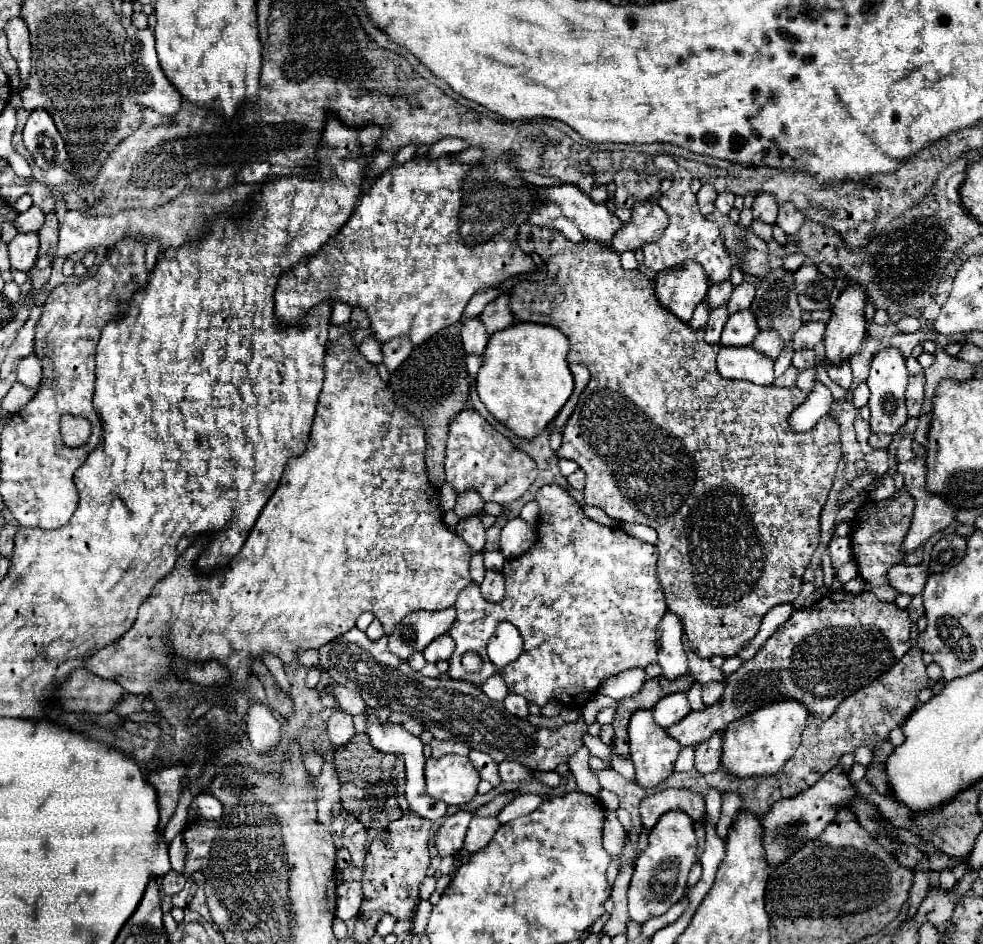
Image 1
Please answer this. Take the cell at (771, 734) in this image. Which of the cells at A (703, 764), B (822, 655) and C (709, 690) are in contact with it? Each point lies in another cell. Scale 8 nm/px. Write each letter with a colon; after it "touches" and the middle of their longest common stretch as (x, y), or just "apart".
A: touches (721, 749)
B: touches (767, 705)
C: apart

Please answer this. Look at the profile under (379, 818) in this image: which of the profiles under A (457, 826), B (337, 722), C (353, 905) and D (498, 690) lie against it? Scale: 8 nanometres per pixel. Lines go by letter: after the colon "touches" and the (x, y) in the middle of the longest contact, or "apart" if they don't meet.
A: apart
B: touches (345, 743)
C: apart
D: apart

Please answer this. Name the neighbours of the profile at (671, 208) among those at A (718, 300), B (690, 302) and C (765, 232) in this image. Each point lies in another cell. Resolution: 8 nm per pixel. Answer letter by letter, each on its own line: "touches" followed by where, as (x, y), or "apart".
A: touches (719, 282)
B: touches (687, 262)
C: apart

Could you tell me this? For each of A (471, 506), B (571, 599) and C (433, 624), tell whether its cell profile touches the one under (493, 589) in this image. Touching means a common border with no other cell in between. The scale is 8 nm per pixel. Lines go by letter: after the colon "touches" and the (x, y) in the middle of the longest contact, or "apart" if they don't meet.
A: apart
B: touches (503, 595)
C: apart

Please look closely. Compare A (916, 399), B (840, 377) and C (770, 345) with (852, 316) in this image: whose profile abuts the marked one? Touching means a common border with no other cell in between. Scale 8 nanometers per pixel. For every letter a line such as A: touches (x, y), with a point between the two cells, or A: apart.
A: apart
B: touches (837, 363)
C: apart

